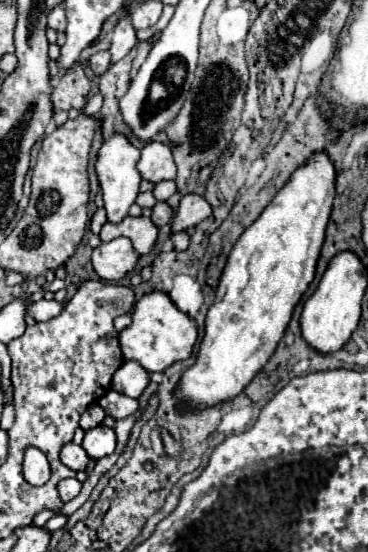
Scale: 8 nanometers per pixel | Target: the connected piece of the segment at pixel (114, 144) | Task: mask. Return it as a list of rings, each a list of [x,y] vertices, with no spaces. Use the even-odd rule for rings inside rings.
[[[112,134],[110,138],[104,140],[98,162],[96,162],[96,174],[100,180],[100,188],[104,194],[104,208],[108,214],[108,222],[122,222],[128,216],[130,206],[134,204],[138,196],[138,186],[140,186],[140,172],[136,168],[136,162],[140,158],[140,150],[130,144],[130,140],[122,134]]]

